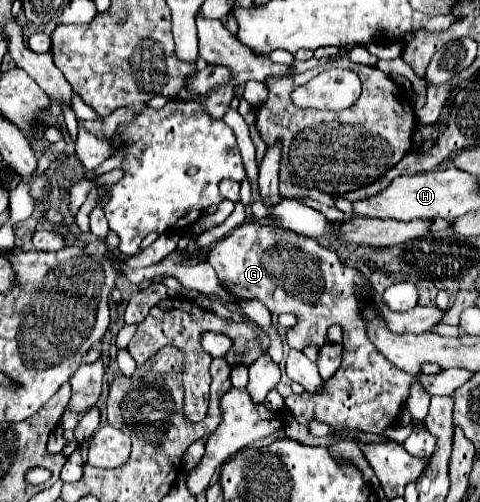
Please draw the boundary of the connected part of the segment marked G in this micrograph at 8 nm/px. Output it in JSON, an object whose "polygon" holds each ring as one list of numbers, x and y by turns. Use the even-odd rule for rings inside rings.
{"polygon":[[246,222,238,228,234,228,226,238,218,240,204,256,204,260,216,270,216,276,220,284,240,302,240,300,260,300,268,310,272,312,286,312,298,318,298,322,292,328,286,328,284,342,290,348,306,348,308,344,322,344,326,340,326,330,332,324,340,324,344,330,342,340,342,364,332,376,332,380,324,380,322,390,316,392,302,392,292,394,284,400,284,404,292,410,294,418,300,424,308,424,308,420,322,420,330,424,332,428,356,428,360,432,372,432,372,434,384,434,384,430,396,426,400,420,402,404,408,400,410,384,414,382,412,376,388,364,388,360,380,354,367,336,364,328,364,320,360,320,360,296,364,294,364,278,358,270,344,266,336,252,324,248,316,240,308,240,308,236,296,236,294,232,288,232,274,224,258,224,258,222]]}

